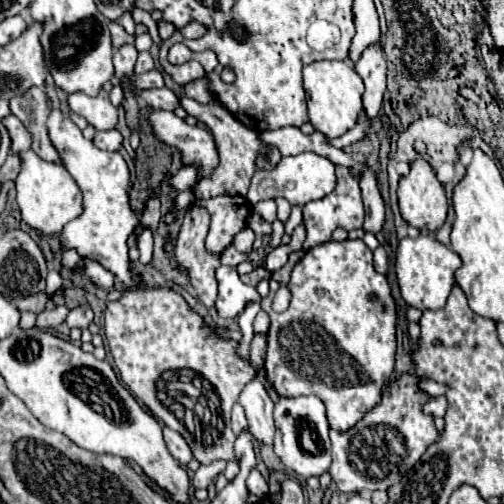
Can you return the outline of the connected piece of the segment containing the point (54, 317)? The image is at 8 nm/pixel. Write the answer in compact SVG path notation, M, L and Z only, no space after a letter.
M56 305L54 309L46 309L38 315L36 325L42 329L56 329L68 315L68 307L66 305Z

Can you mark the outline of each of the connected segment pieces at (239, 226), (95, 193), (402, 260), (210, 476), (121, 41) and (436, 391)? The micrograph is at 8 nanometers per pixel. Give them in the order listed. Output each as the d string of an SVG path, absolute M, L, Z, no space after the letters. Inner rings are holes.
M218 195L212 199L196 199L194 207L202 207L210 213L210 231L206 237L206 251L220 255L232 245L234 237L248 227L250 201L242 195ZM242 201L242 205L240 205Z
M50 107L50 117L46 121L46 127L50 133L52 145L56 147L56 151L60 153L60 157L64 161L64 167L68 169L68 173L72 175L72 179L76 181L76 185L80 187L80 191L84 195L84 213L78 219L70 221L60 235L64 249L74 247L80 253L80 257L84 257L84 255L94 257L130 291L148 289L144 285L144 281L132 271L132 265L128 259L126 239L132 233L132 229L138 225L138 217L134 215L134 211L130 209L130 203L128 203L130 171L128 171L126 161L122 159L122 155L118 151L116 153L102 151L102 149L94 147L92 141L84 139L82 131L74 125L70 115L62 109Z
M418 235L416 239L402 239L396 253L396 277L400 285L402 299L420 311L426 309L442 309L446 305L446 299L456 283L454 275L462 267L460 257L450 251L446 245L430 239L428 235Z
M214 461L210 465L200 465L200 469L194 473L192 485L196 489L206 489L224 469L226 469L226 461Z
M110 23L110 33L112 33L112 45L114 45L114 49L120 49L126 43L134 43L134 37L128 35L120 23Z
M433 380L421 381L419 385L420 389L432 396L445 395L447 391L446 386Z

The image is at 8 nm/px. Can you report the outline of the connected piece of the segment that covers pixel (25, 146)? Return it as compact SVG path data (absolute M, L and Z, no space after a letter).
M8 115L4 117L4 125L10 133L10 139L12 139L12 153L24 153L30 149L30 133L26 131L26 127L18 121L18 117L14 115Z

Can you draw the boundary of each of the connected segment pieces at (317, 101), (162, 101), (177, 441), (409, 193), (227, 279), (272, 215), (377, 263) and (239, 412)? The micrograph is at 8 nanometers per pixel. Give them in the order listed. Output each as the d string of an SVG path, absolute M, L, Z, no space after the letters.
M316 61L304 67L304 91L308 97L308 115L316 131L324 133L328 139L344 135L356 125L362 111L364 81L354 71L350 63L344 61Z
M144 89L140 93L140 97L152 107L152 109L166 109L166 111L174 111L178 105L178 97L168 89Z
M164 427L164 439L166 439L166 443L168 443L170 453L172 453L182 465L188 465L188 463L192 461L192 451L190 451L186 439L184 439L178 431L174 431L174 429L170 429L170 427Z
M416 159L410 165L410 173L400 179L398 203L400 203L400 213L402 213L404 221L408 225L412 225L416 229L424 229L424 231L438 231L444 225L446 215L448 215L448 199L446 199L444 187L436 179L434 169L424 159Z
M220 265L216 269L216 281L218 281L218 293L220 293L220 297L216 301L216 309L218 309L220 317L234 319L234 317L238 317L238 313L244 311L244 307L248 303L261 300L256 287L244 285L240 281L238 273L234 271L234 267Z
M268 199L268 201L258 201L258 203L254 205L254 211L256 211L264 221L268 221L268 223L274 223L274 219L276 219L276 203L274 203L272 199Z
M376 247L374 249L374 269L382 275L386 275L386 267L388 267L388 257L386 257L386 251L382 247Z
M234 407L234 409L232 409L232 429L234 429L234 433L238 435L244 427L246 427L244 409L242 409L242 407Z

